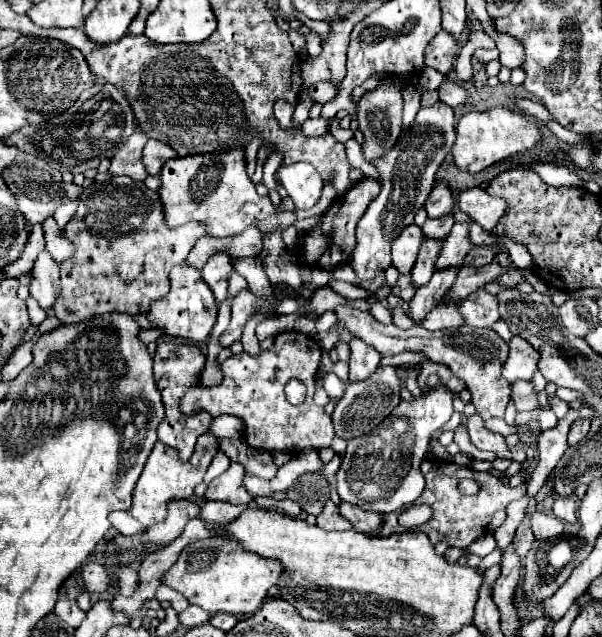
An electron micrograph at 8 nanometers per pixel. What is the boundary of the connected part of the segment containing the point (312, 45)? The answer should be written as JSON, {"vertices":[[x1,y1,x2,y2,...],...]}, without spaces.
{"vertices":[[310,31,306,35,306,51,308,51,310,57,320,55,320,51,322,51,322,37,316,31]]}

